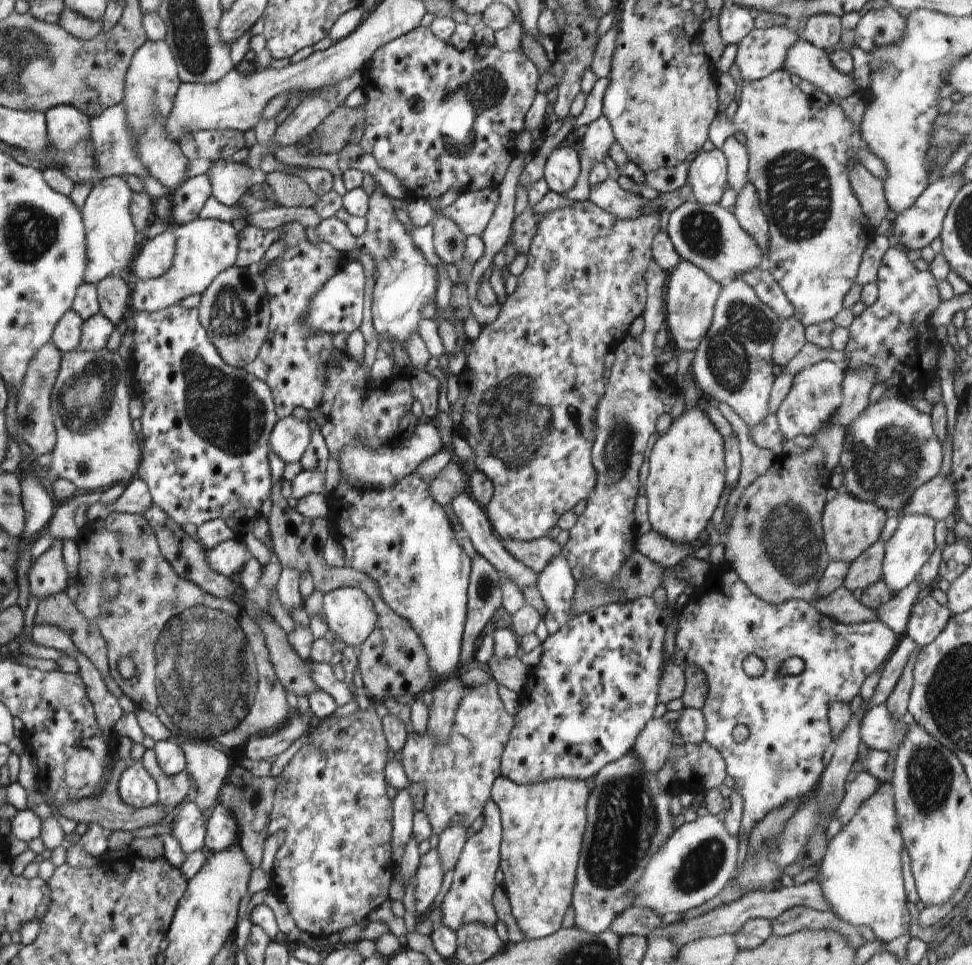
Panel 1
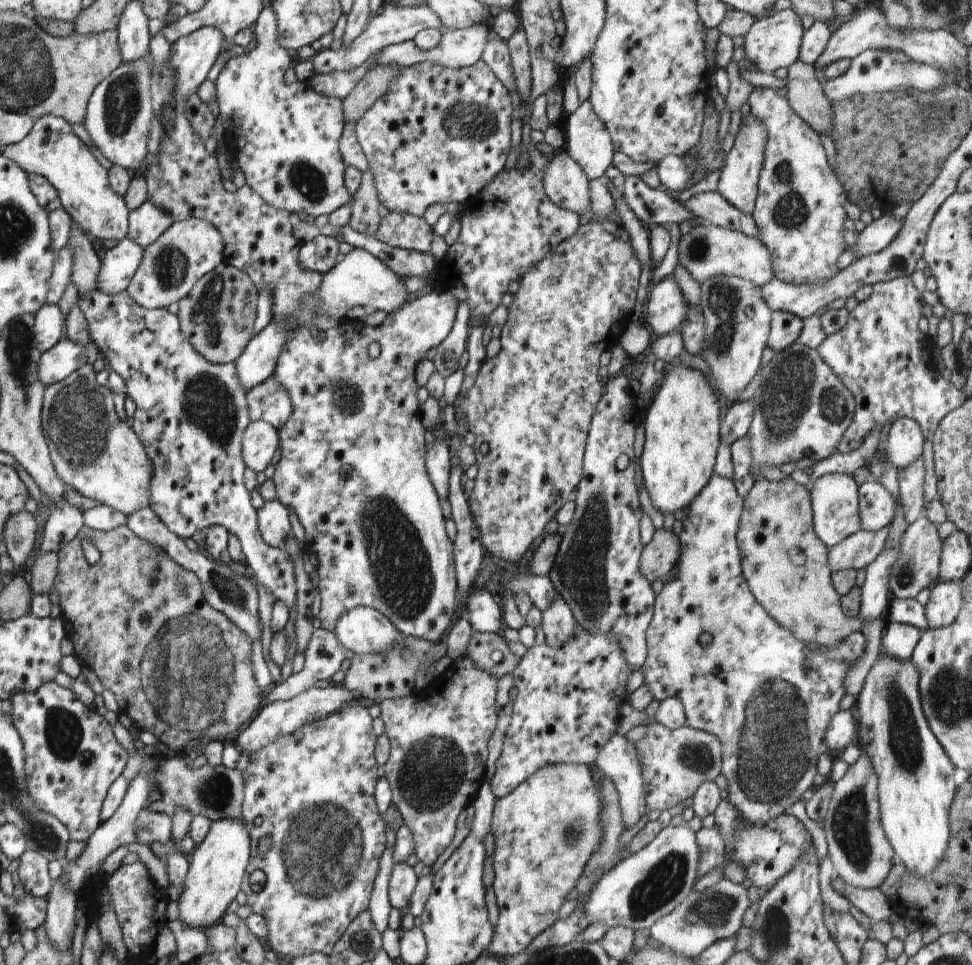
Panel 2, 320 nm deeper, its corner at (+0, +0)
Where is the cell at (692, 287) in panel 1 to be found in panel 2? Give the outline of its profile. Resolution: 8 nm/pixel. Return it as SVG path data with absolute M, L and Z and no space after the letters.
M672 275L652 286L650 299L644 309L643 322L659 336L680 331L687 313L688 302Z

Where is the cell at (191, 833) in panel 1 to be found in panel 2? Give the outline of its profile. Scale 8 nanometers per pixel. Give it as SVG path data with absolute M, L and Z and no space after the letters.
M144 808L135 818L134 832L138 843L150 845L152 842L171 840L172 819L164 813L151 812Z

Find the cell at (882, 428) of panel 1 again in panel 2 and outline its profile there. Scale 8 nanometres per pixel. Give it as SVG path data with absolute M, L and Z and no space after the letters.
M909 418L896 419L888 433L885 455L893 466L906 468L921 458L925 439L918 422Z

